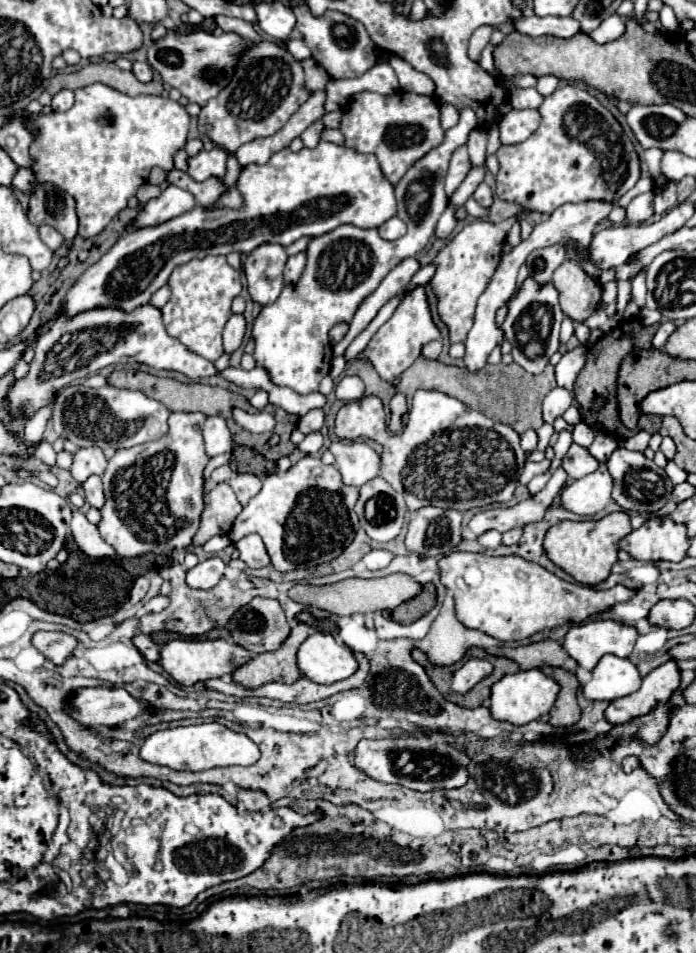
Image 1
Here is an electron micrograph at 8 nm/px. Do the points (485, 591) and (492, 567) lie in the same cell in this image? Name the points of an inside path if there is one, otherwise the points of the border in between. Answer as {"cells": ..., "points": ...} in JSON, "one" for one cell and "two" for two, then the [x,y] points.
{"cells":"one","points":[[486,579]]}

